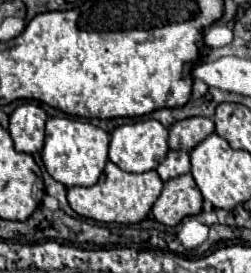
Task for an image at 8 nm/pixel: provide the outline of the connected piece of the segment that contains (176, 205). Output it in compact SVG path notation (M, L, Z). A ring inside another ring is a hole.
M184 174L164 182L164 190L156 200L152 212L158 222L166 226L176 226L186 216L196 216L202 210L202 194L192 178Z

